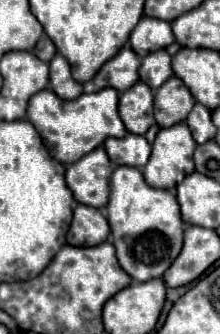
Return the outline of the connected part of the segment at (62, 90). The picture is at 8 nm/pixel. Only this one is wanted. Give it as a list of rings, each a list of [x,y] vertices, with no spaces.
[[[56,54],[50,60],[50,88],[58,98],[64,98],[64,100],[78,98],[84,92],[82,84],[72,78],[68,60],[60,54]]]

